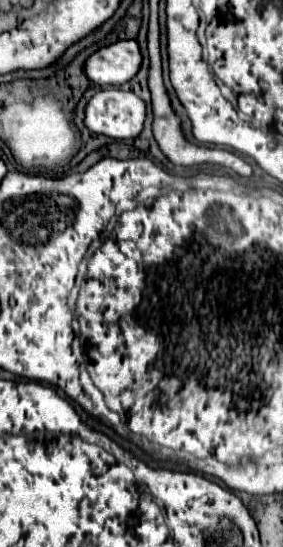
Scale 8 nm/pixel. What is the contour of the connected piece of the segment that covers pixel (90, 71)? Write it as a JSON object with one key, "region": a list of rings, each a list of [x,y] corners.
{"region":[[[134,39],[116,41],[100,47],[84,61],[84,75],[96,85],[122,85],[136,75],[140,63],[142,57]]]}

